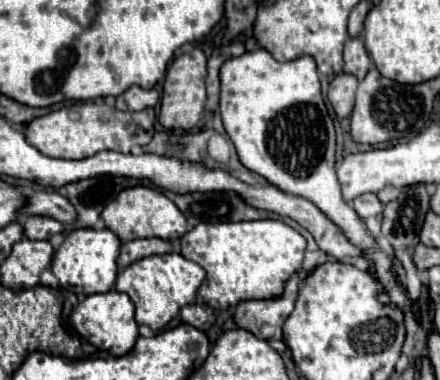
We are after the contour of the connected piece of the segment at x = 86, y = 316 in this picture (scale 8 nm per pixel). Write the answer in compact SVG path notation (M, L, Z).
M118 291L88 295L82 303L78 303L78 309L74 307L70 319L74 329L86 341L90 341L94 347L104 349L112 355L126 355L138 339L138 325L134 321L134 303L128 299L128 295Z

